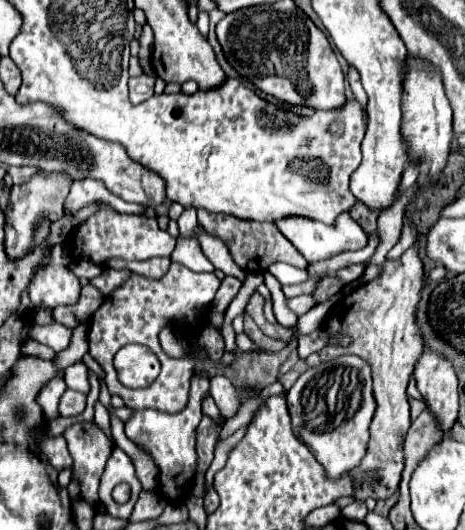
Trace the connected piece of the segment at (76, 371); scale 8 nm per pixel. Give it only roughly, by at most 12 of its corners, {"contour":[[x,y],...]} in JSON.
{"contour":[[74,362],[64,370],[66,386],[88,392],[88,368]]}

